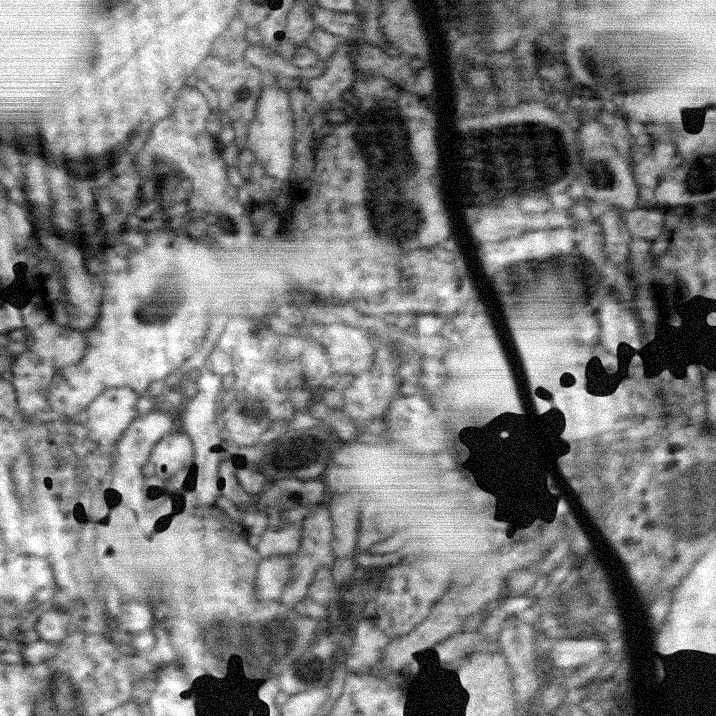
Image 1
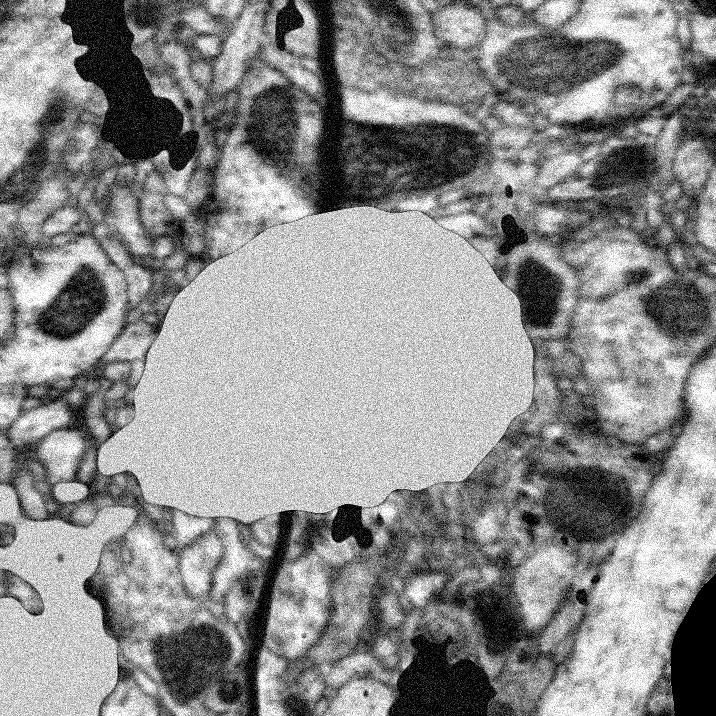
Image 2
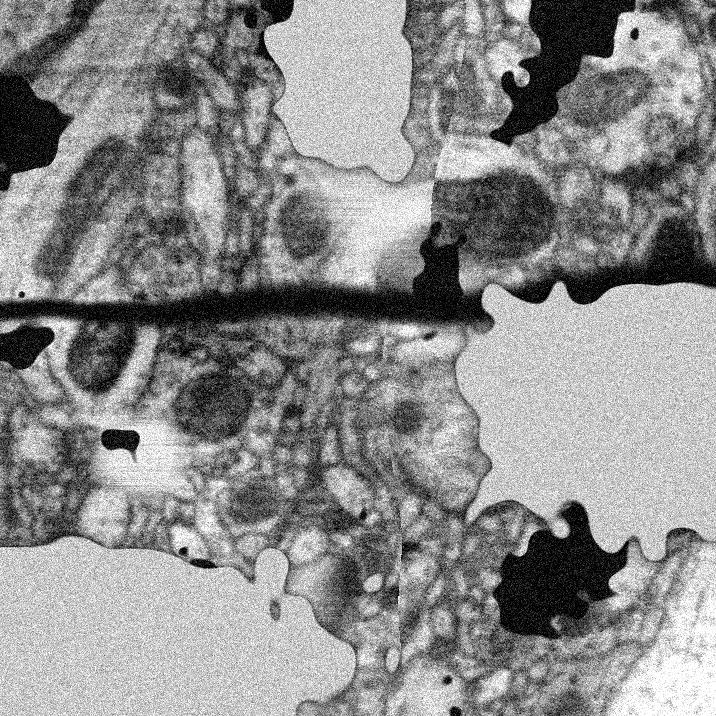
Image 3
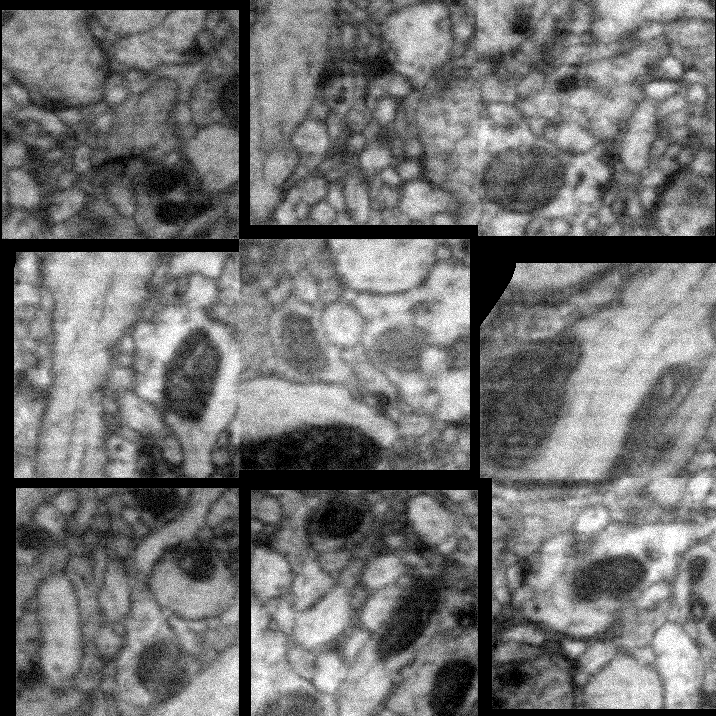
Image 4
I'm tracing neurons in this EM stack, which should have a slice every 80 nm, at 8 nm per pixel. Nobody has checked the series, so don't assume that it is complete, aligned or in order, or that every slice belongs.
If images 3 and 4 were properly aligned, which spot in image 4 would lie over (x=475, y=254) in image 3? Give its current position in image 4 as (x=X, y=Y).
(x=561, y=487)

